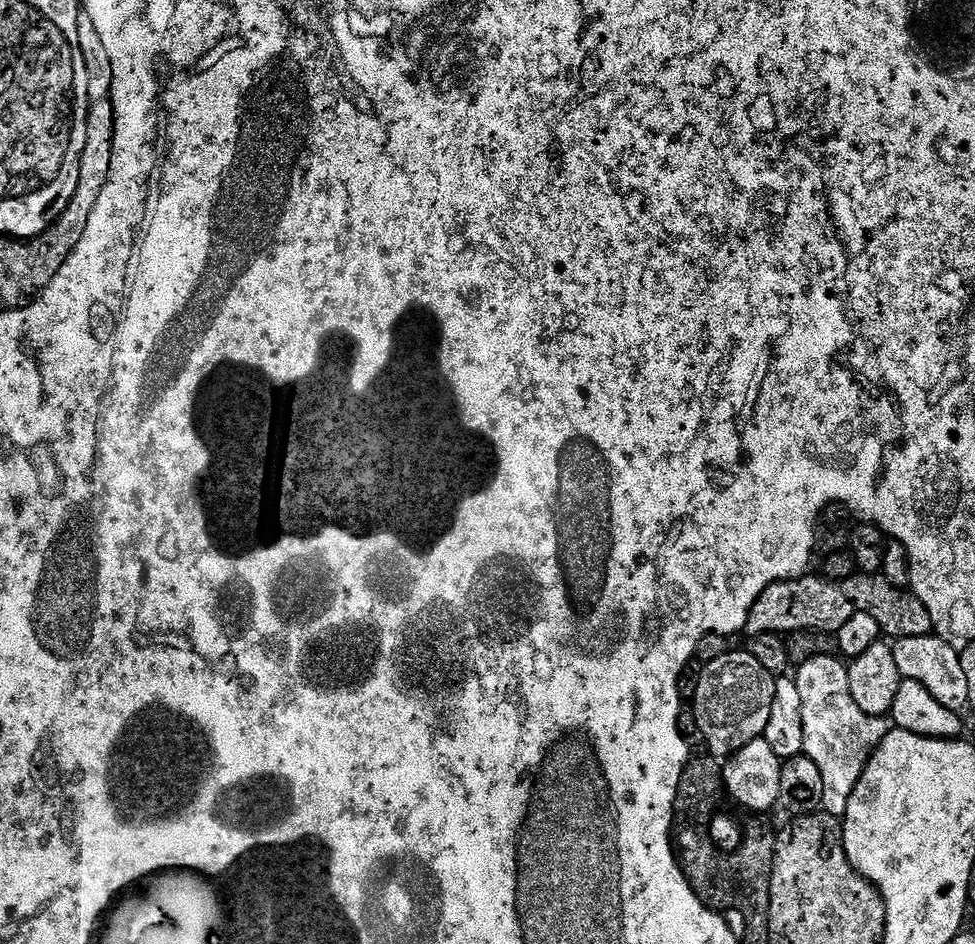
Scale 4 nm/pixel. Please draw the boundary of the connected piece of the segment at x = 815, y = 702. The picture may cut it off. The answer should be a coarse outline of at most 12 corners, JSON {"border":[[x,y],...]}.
{"border":[[848,664],[795,669],[803,755],[844,817],[890,724],[858,707]]}

